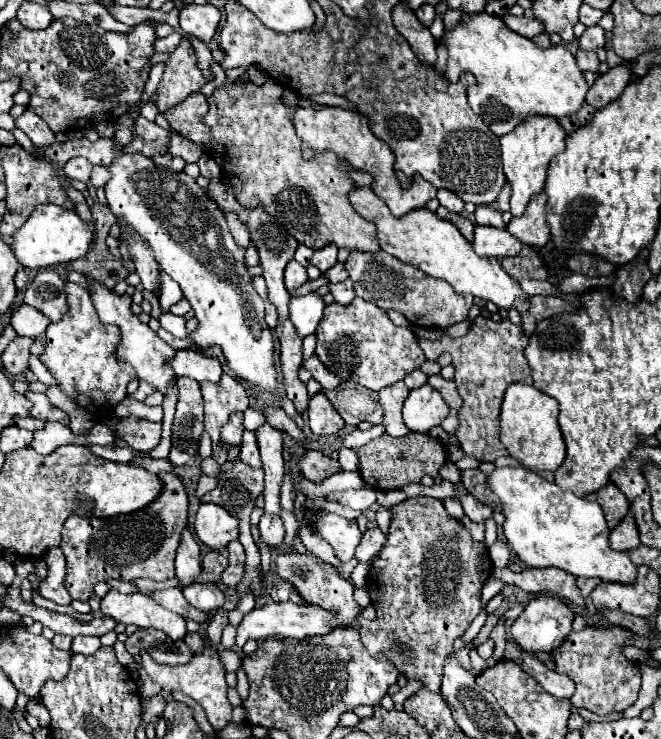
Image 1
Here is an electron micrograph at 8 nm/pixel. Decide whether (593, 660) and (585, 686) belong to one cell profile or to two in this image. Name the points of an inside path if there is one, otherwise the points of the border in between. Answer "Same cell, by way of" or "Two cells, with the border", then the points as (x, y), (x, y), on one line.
Same cell, by way of (590, 671)

